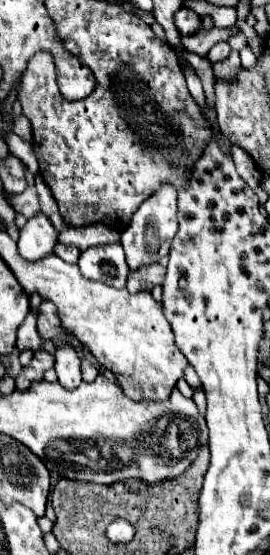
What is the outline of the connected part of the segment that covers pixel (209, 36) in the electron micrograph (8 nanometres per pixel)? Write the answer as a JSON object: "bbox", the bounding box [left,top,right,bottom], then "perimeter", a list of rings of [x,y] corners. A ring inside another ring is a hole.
{"bbox":[181,28,239,56],"perimeter":[[[199,28],[195,34],[183,36],[181,44],[187,46],[187,52],[199,54],[199,56],[207,56],[207,52],[211,50],[213,44],[227,40],[231,34],[237,34],[237,32],[239,32],[237,28],[229,28],[229,30],[225,30],[225,28],[223,30],[221,28],[211,28],[211,30]]]}

